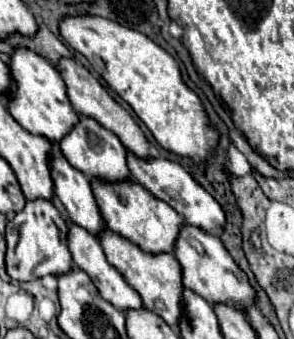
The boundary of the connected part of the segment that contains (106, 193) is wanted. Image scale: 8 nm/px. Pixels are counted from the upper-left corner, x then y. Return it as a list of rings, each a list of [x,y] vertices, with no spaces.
[[[91,182],[91,188],[107,228],[135,242],[145,252],[173,250],[175,238],[183,226],[183,218],[175,214],[175,210],[167,206],[167,202],[159,202],[159,198],[151,198],[151,194],[147,194],[147,190],[139,186],[139,182],[119,182],[119,186],[111,186],[111,182]]]

